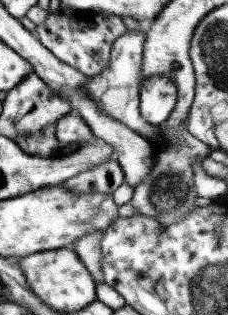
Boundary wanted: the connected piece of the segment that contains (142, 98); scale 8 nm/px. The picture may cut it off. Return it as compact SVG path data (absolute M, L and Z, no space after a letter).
M151 75L140 83L138 111L148 124L161 126L174 110L176 100L177 89L168 76Z

